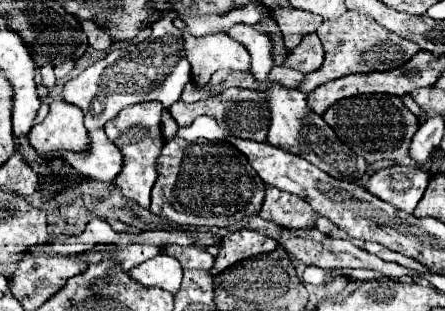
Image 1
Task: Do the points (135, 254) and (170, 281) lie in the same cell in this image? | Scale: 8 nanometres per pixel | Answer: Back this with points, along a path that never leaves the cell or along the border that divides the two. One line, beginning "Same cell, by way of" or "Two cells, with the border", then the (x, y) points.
Two cells, with the border (129, 272), (131, 268), (137, 267), (140, 263), (145, 263), (148, 259), (153, 259), (156, 255), (163, 252)

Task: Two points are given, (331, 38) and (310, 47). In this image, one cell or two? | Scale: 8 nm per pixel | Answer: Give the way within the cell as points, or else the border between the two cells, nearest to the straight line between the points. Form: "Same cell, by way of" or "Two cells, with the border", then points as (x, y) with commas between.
Two cells, with the border (307, 74), (320, 69), (324, 64), (326, 56), (324, 46), (315, 33)

